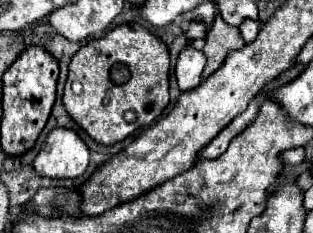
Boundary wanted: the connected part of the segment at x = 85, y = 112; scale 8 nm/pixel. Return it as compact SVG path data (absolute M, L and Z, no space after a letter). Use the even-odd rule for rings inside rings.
M124 23L114 27L112 31L104 33L98 39L88 41L82 45L72 61L70 73L64 87L64 107L68 109L70 117L98 143L112 145L116 141L126 139L136 129L152 123L168 105L168 71L170 71L170 57L168 47L140 23ZM74 83L82 85L82 91L76 93L72 89Z

